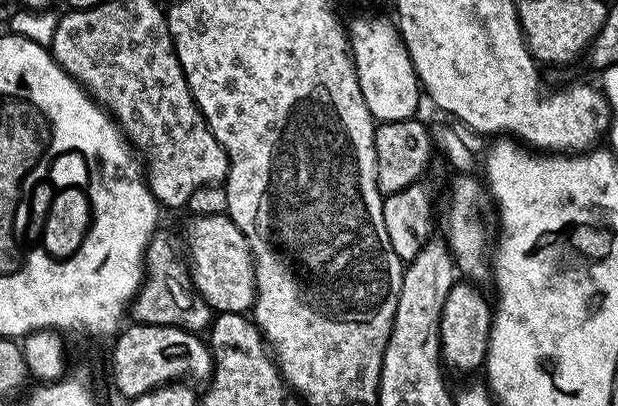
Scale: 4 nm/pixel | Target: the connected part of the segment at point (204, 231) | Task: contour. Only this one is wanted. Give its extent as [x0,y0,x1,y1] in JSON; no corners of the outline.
[183,214,256,313]

